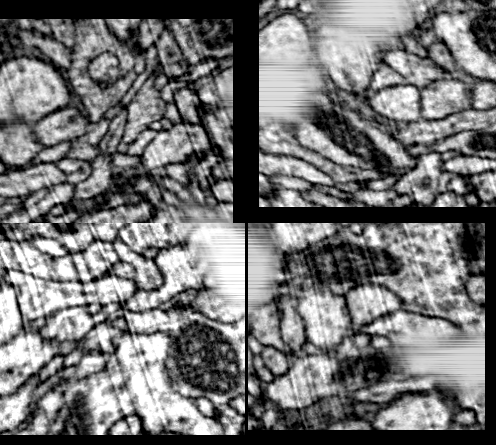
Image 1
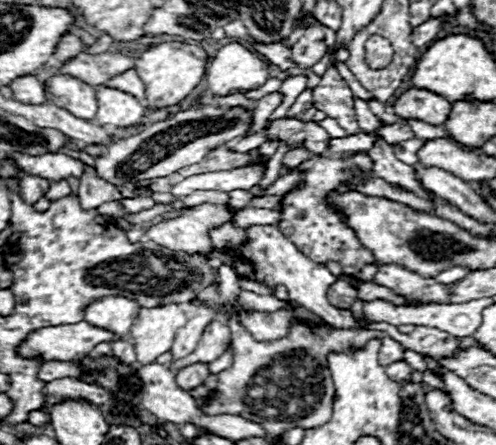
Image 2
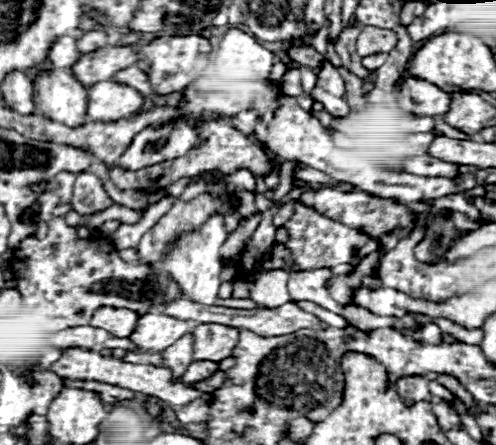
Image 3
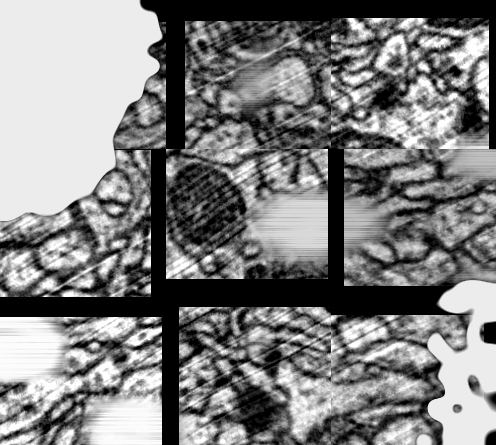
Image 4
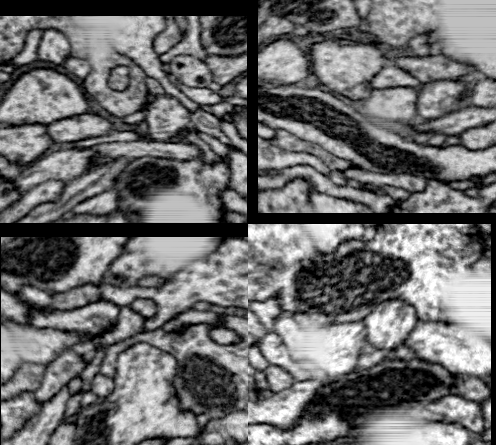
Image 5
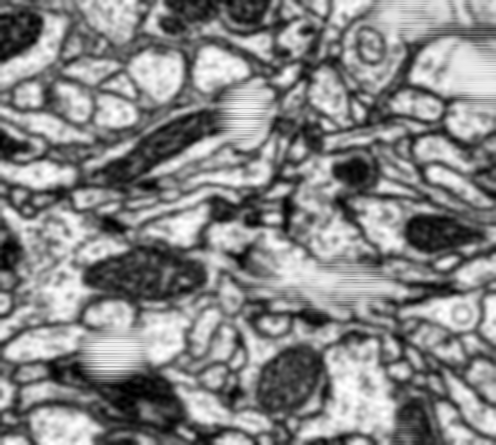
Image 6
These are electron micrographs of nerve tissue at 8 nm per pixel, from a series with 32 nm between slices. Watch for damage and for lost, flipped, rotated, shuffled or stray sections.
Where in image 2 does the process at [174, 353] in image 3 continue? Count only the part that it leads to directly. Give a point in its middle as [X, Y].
[187, 338]

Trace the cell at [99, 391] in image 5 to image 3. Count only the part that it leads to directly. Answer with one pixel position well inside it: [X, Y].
[411, 391]

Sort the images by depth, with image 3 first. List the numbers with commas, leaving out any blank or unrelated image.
3, 4, 1, 2, 6, 5

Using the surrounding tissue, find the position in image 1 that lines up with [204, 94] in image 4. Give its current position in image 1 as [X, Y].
[165, 96]

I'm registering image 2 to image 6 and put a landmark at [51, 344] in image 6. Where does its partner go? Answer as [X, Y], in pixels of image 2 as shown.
[61, 344]

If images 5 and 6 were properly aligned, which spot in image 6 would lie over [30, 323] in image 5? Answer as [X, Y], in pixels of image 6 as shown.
[457, 291]

